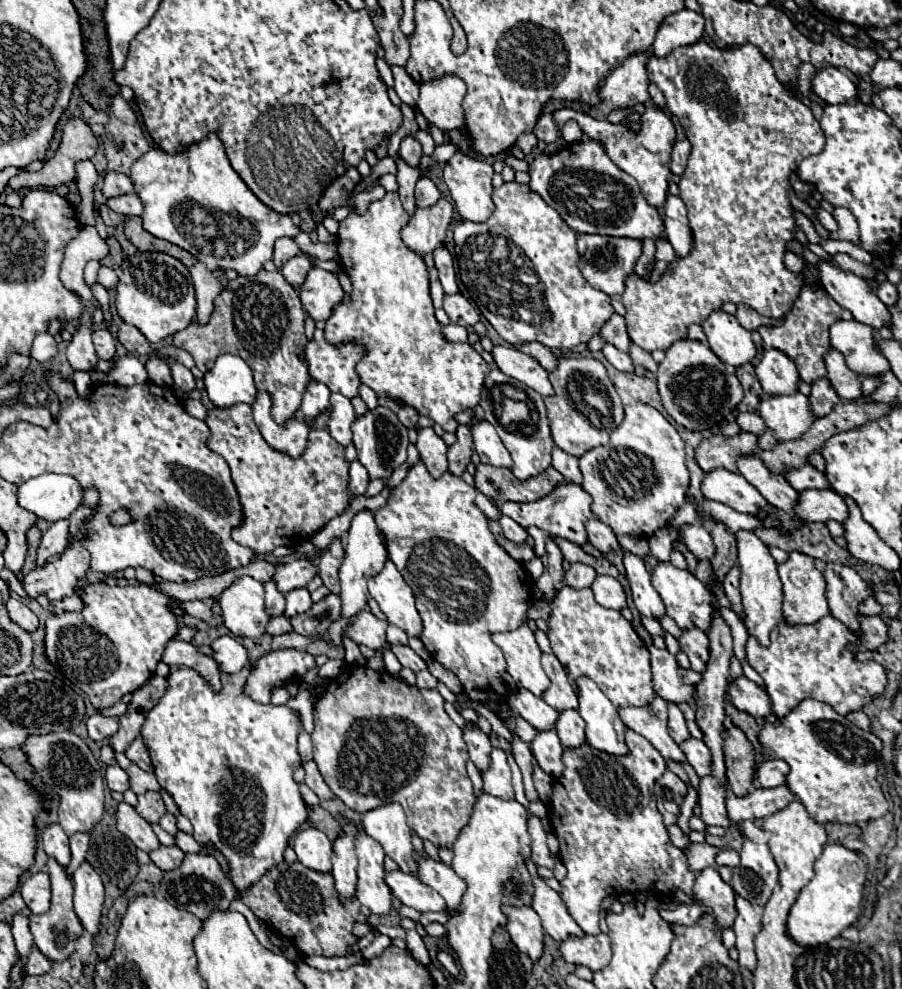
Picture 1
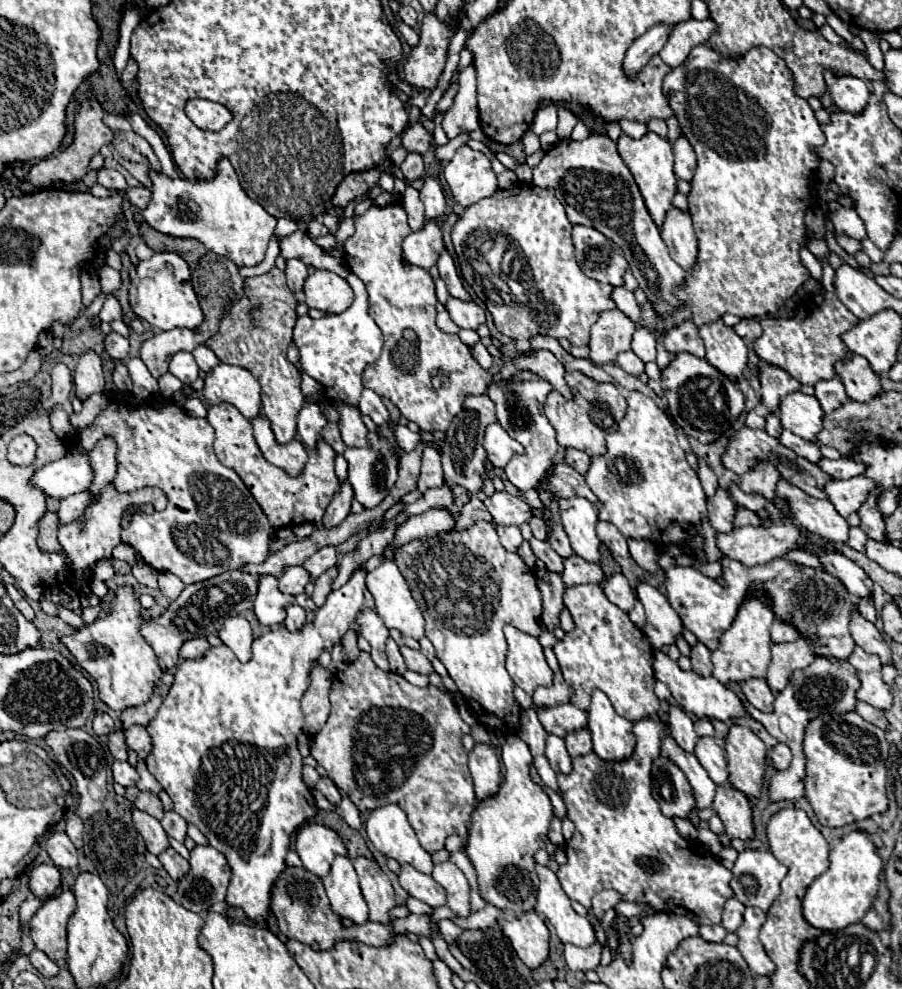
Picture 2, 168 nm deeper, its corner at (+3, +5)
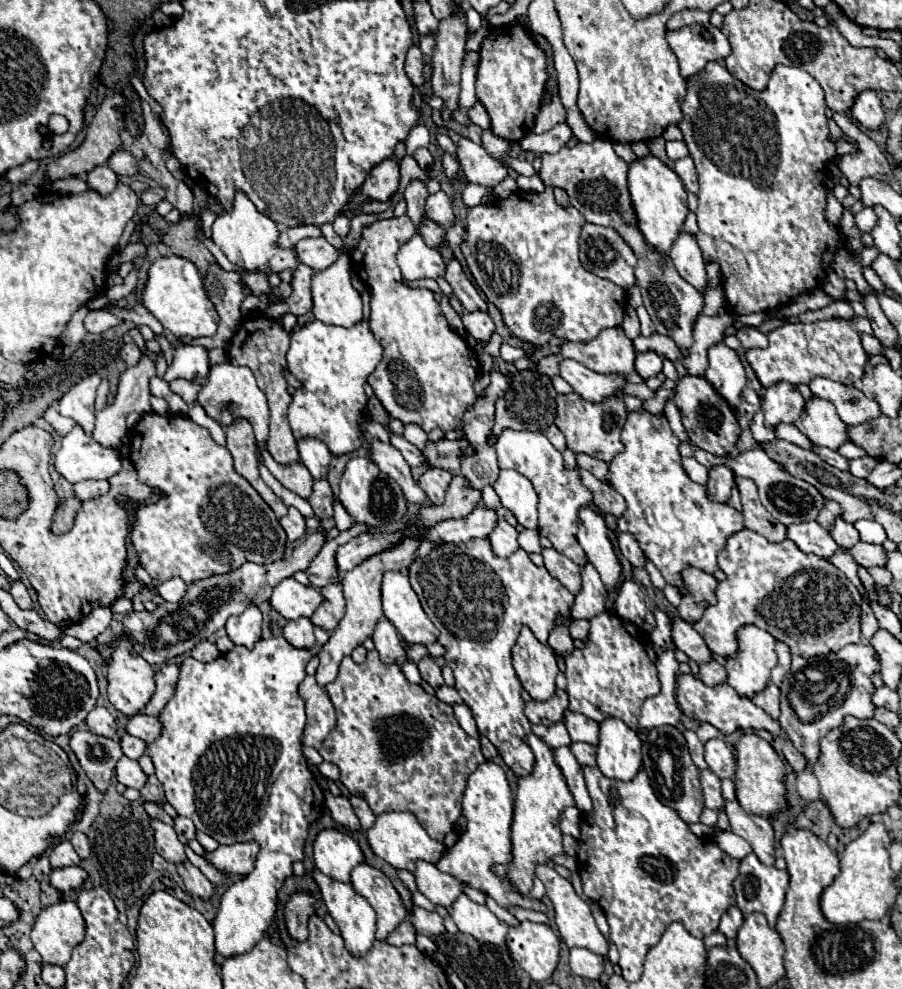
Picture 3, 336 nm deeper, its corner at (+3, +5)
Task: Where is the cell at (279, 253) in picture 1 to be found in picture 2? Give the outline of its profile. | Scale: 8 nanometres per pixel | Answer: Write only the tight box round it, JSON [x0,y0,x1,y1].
[281,230,349,278]

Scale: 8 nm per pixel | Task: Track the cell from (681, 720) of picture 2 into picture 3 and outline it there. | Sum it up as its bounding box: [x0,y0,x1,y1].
[683,730,707,768]

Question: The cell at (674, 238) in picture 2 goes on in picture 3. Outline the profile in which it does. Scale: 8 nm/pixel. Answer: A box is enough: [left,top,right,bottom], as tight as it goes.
[667,230,707,292]

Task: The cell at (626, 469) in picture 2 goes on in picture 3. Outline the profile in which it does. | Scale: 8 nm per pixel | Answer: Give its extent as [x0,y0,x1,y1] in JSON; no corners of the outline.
[607,408,743,590]

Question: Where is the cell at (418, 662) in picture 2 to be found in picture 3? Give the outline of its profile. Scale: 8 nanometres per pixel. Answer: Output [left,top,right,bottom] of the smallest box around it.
[417,656,443,688]

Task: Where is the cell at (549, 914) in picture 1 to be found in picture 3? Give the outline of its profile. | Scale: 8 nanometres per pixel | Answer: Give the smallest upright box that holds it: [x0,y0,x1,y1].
[535,864,609,956]

